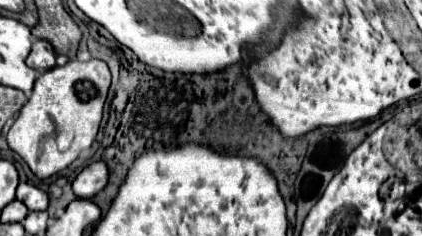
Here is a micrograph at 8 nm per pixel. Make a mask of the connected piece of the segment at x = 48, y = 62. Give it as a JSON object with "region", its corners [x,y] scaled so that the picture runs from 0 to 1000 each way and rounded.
{"region":[[[83,174],[78,208],[64,242],[64,275],[88,301],[116,301],[130,284],[130,216],[116,191],[116,174]]]}

